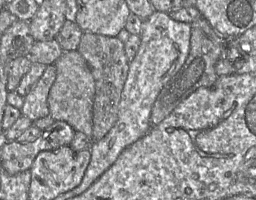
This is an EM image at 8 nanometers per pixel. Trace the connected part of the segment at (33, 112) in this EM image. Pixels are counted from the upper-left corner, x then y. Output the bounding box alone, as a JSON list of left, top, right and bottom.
[20,65,56,121]

